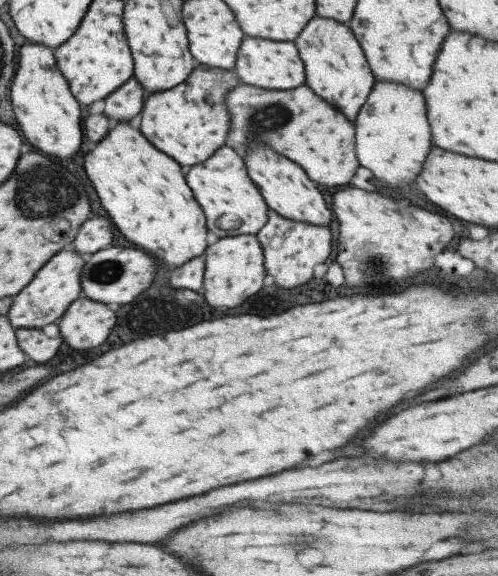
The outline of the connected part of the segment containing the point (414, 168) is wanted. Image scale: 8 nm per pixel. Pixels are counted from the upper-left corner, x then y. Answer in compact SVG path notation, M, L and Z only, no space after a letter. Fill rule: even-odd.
M373 84L364 104L357 112L354 126L354 150L358 164L368 168L388 192L398 192L404 184L414 182L430 150L429 124L426 124L422 92L400 84Z

